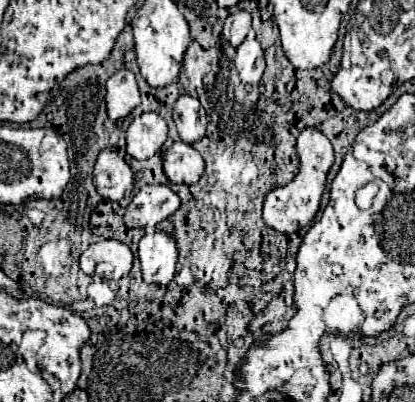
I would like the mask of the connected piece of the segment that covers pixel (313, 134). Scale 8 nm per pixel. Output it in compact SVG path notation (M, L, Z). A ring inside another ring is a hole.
M311 126L305 128L305 134L301 130L297 137L297 154L301 158L299 174L287 186L279 186L273 192L269 192L263 202L263 222L269 228L283 232L283 234L293 234L293 232L305 228L307 224L311 224L311 220L317 214L323 190L325 190L327 174L335 160L333 146L329 142L329 138L321 130L311 128ZM271 194L273 194L273 198L269 198Z

